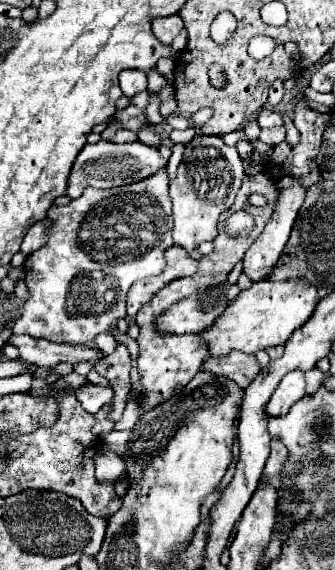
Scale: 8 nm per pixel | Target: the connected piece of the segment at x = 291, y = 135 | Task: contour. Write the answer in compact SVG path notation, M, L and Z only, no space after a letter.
M287 112L281 114L284 126L286 128L286 138L285 140L294 147L297 145L297 141L300 140L300 134L295 127L292 117Z

